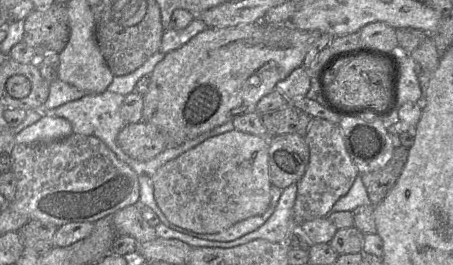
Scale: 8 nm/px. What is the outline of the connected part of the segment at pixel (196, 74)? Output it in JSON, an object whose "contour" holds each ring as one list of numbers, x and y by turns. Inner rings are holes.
{"contour":[[261,21,224,28,208,27,180,48,165,54,165,57,155,66,153,72,150,74,148,91,144,95,142,121,154,125,164,136,165,147,173,148,217,126,232,121,237,115,256,112,255,109,259,100,273,91,279,81,285,79,293,70,302,66,307,51,322,34,318,30,300,30,289,24,269,25]]}

